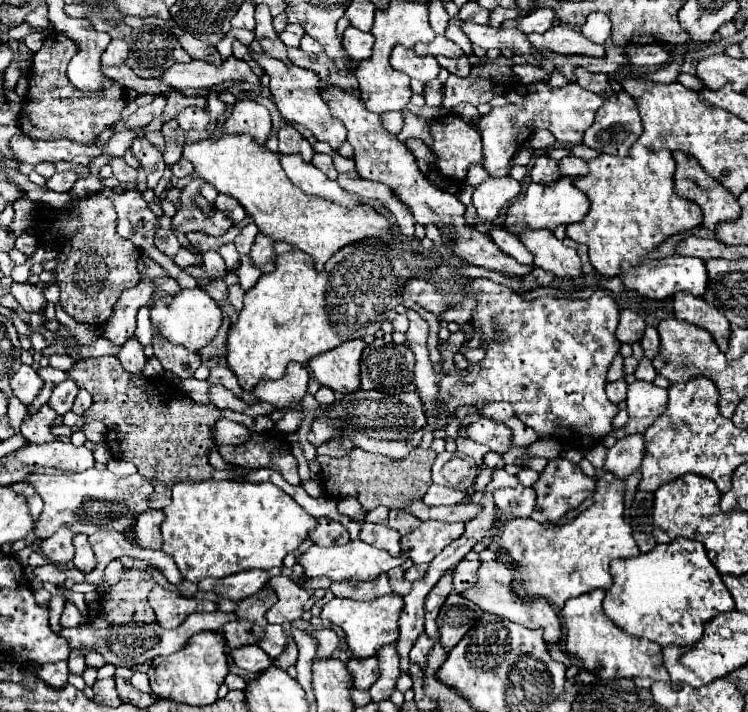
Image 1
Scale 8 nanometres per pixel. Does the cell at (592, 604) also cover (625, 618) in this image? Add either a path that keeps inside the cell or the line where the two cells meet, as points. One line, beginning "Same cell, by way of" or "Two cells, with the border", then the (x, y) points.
Two cells, with the border (605, 591), (603, 601), (604, 614), (612, 622), (615, 622), (615, 625), (620, 630), (636, 638), (651, 640), (663, 647)

